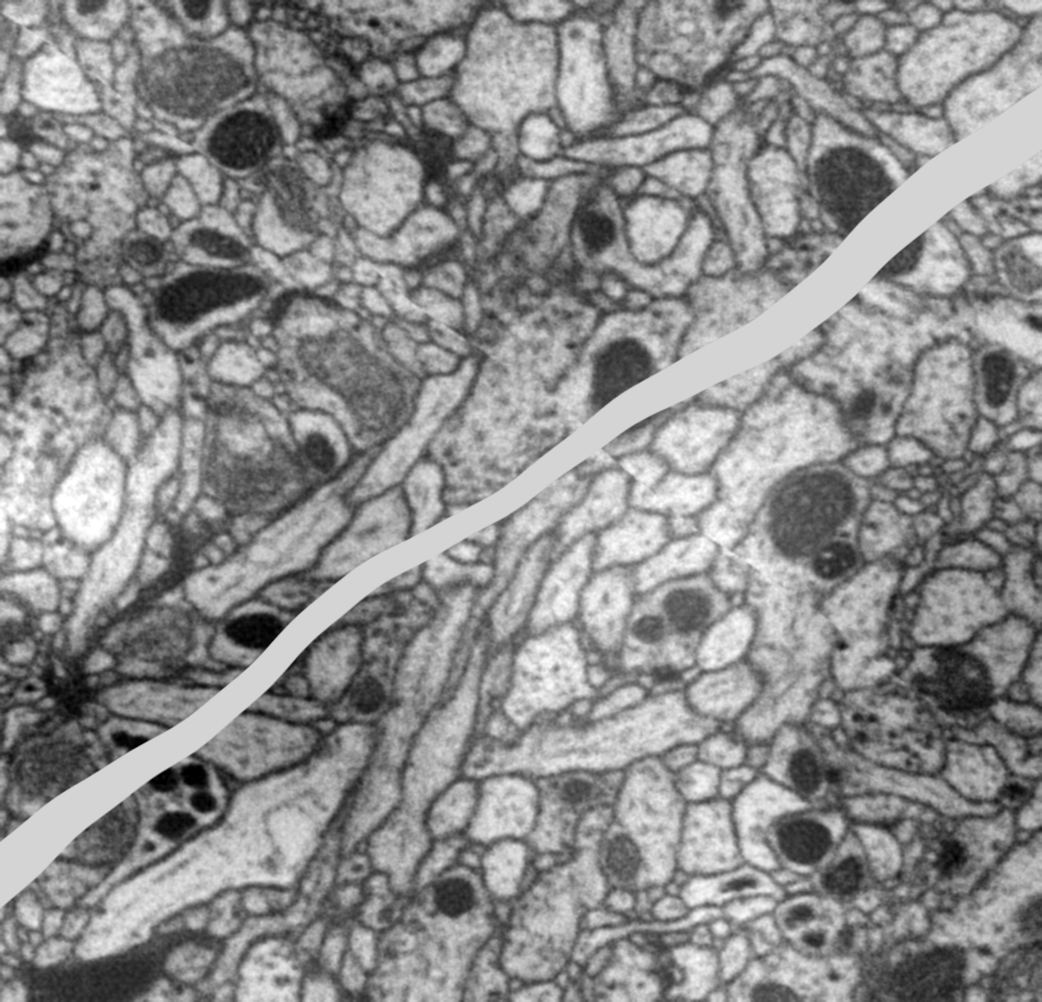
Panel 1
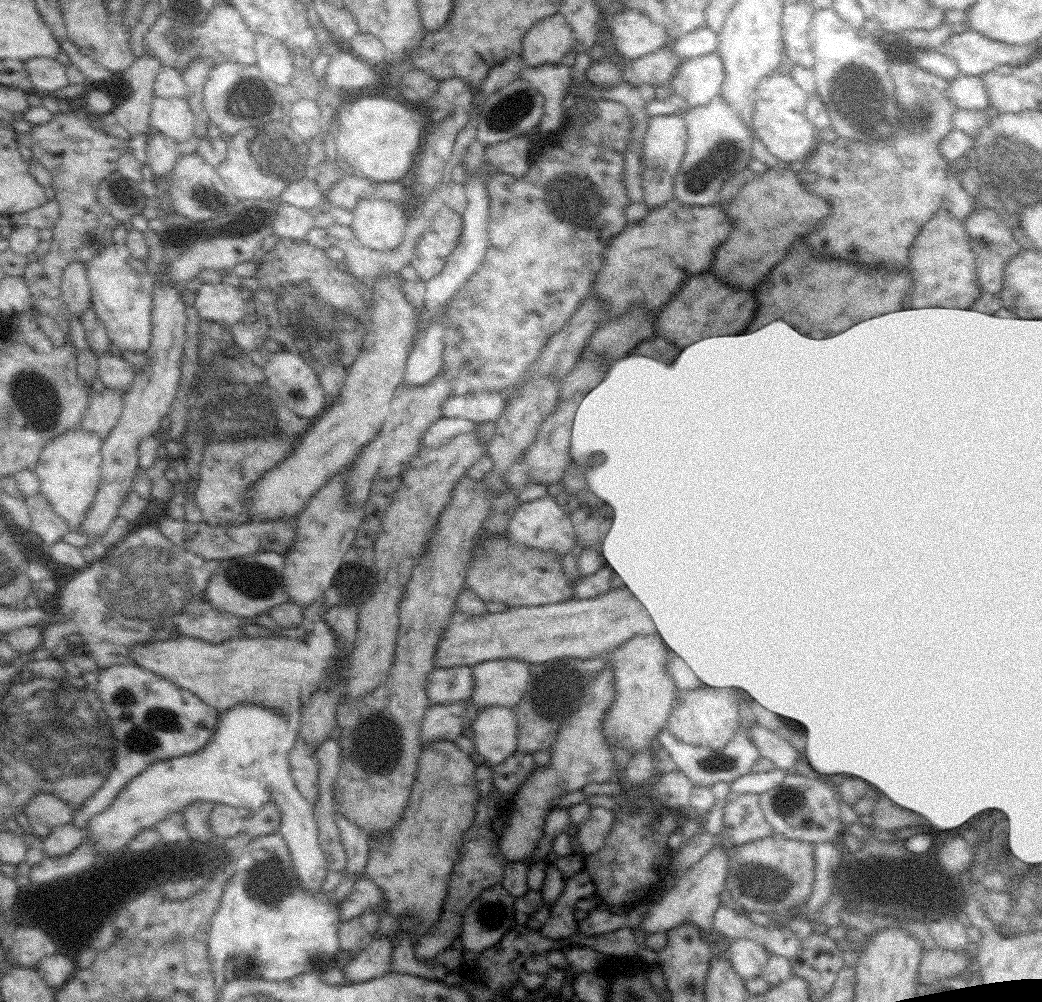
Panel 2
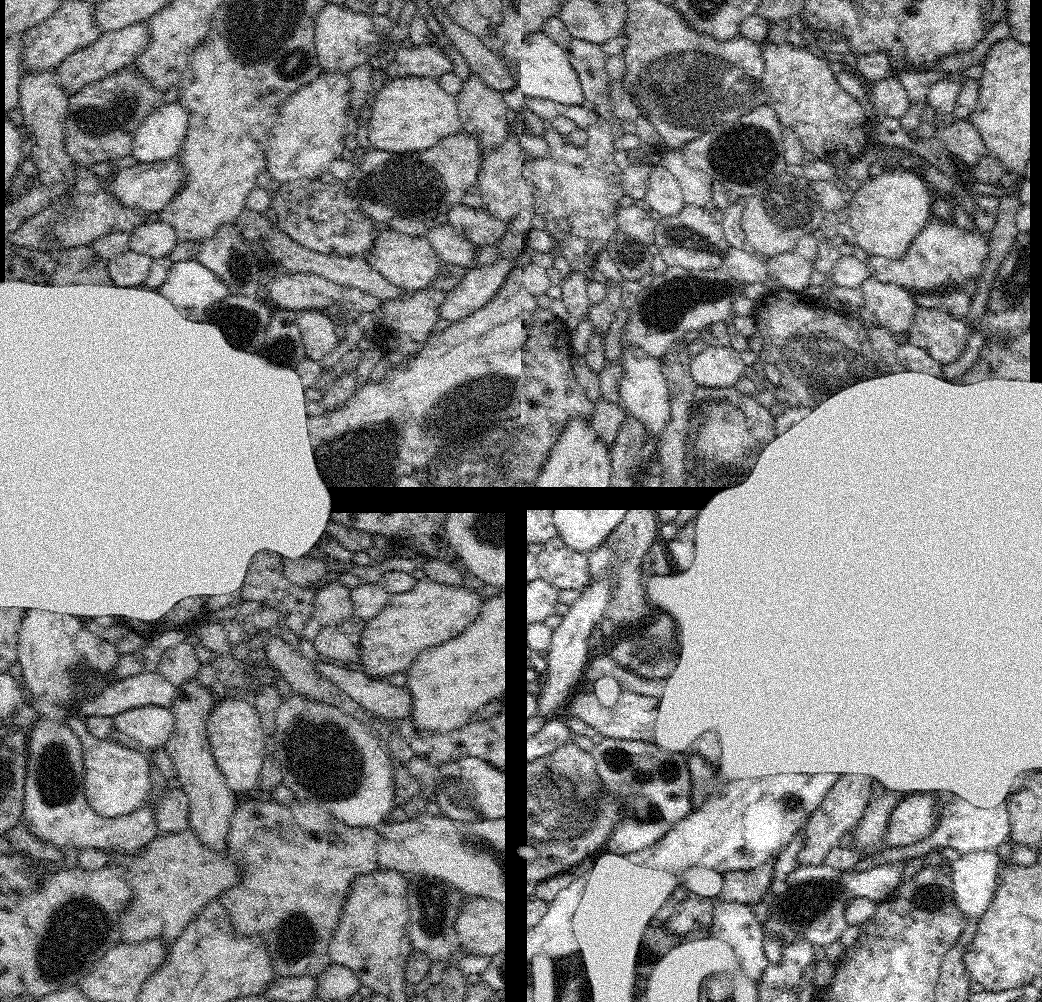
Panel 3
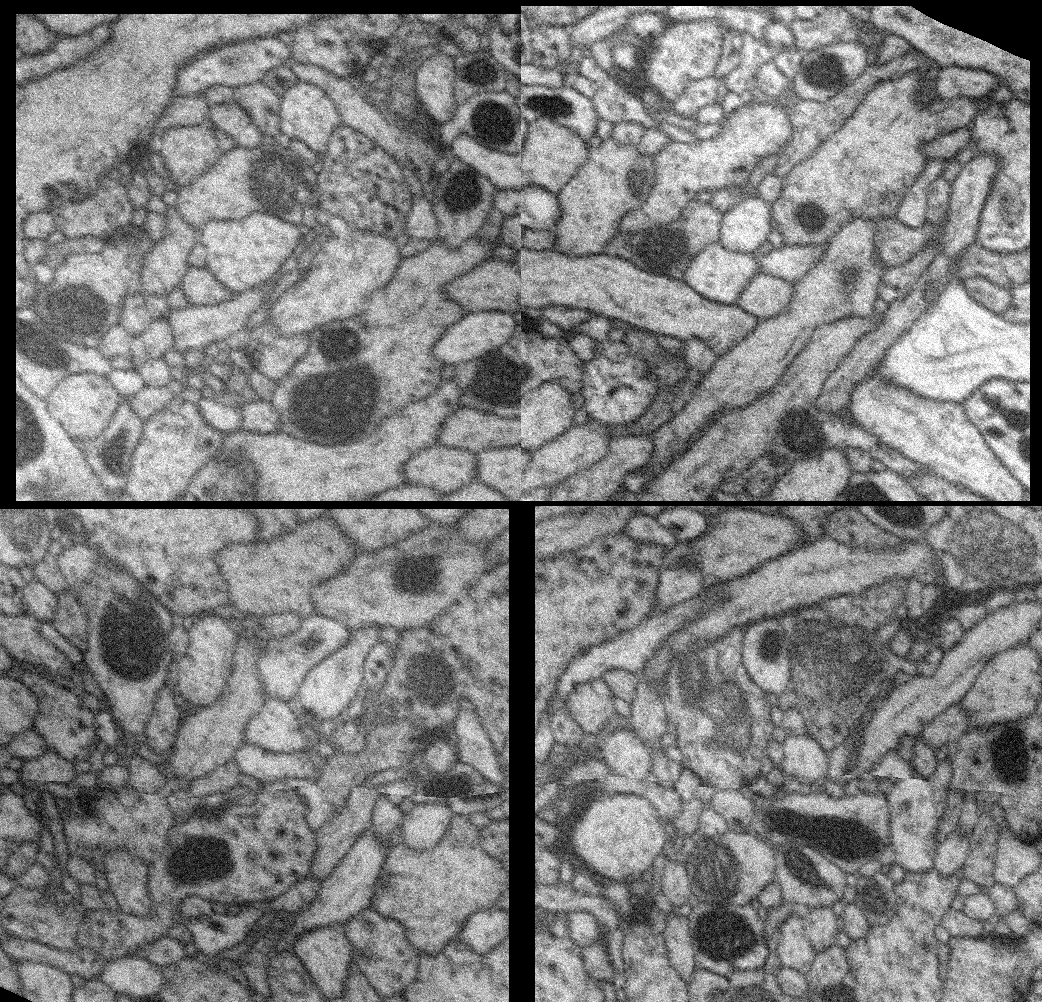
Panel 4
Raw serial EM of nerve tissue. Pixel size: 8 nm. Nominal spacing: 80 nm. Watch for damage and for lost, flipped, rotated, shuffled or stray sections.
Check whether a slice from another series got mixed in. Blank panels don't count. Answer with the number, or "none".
none

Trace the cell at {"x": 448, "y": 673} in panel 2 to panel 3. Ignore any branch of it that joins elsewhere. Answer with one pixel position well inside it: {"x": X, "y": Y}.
{"x": 911, "y": 820}

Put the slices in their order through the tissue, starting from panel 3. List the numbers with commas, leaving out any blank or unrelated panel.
3, 1, 4, 2

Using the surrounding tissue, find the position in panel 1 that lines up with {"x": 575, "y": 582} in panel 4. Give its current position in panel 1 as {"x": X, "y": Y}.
{"x": 520, "y": 427}

